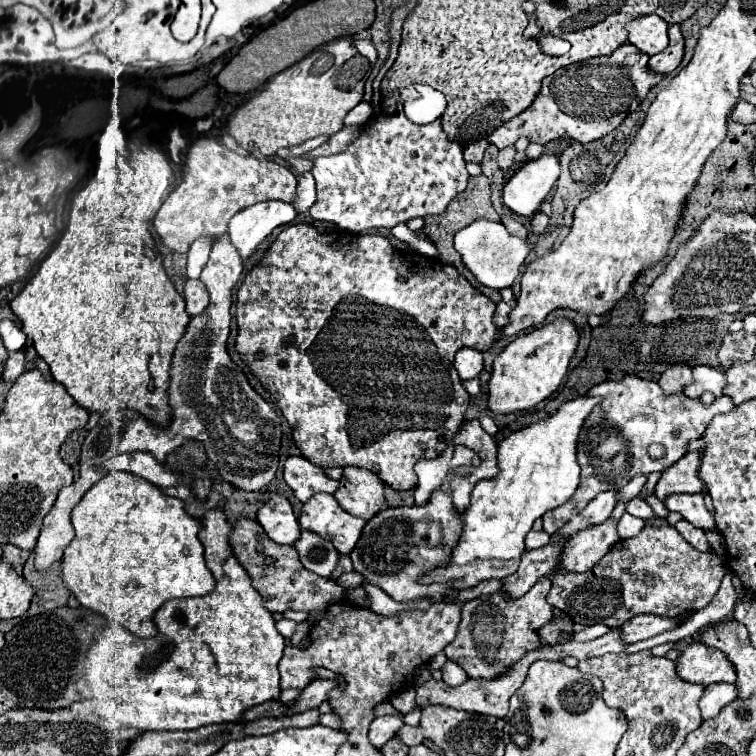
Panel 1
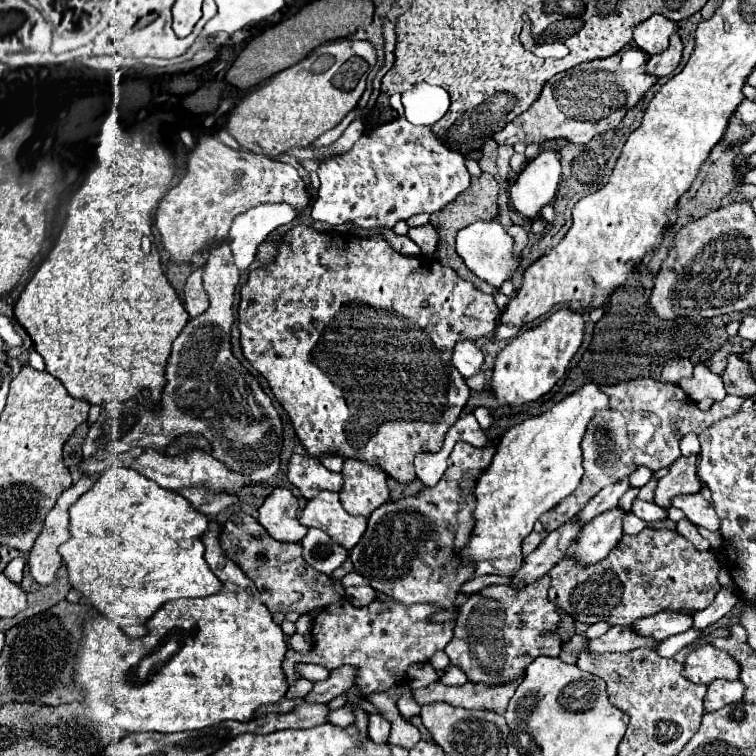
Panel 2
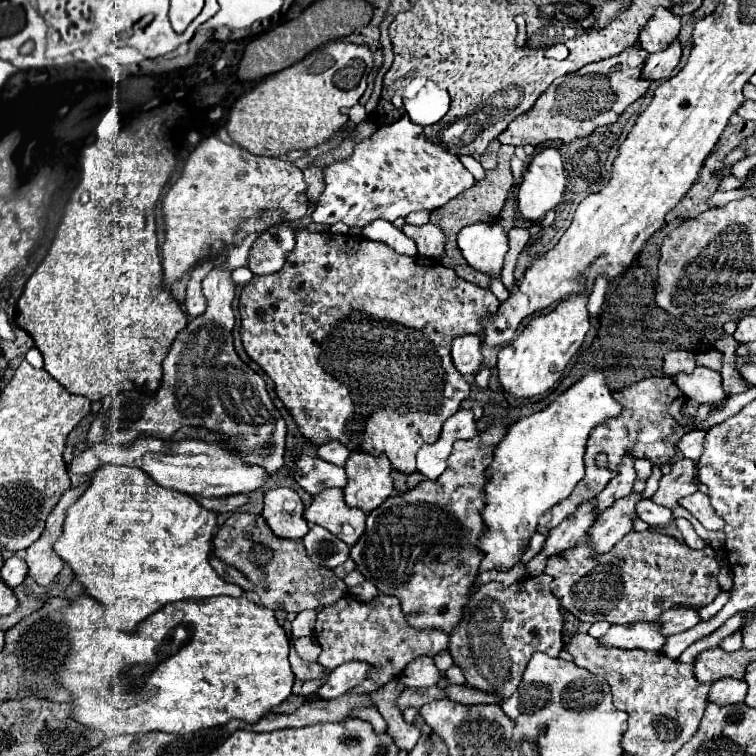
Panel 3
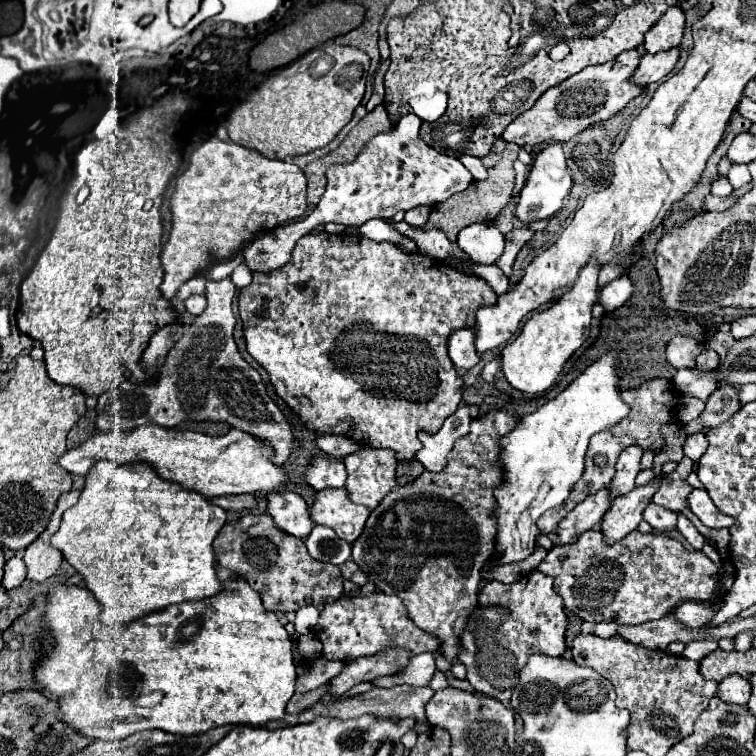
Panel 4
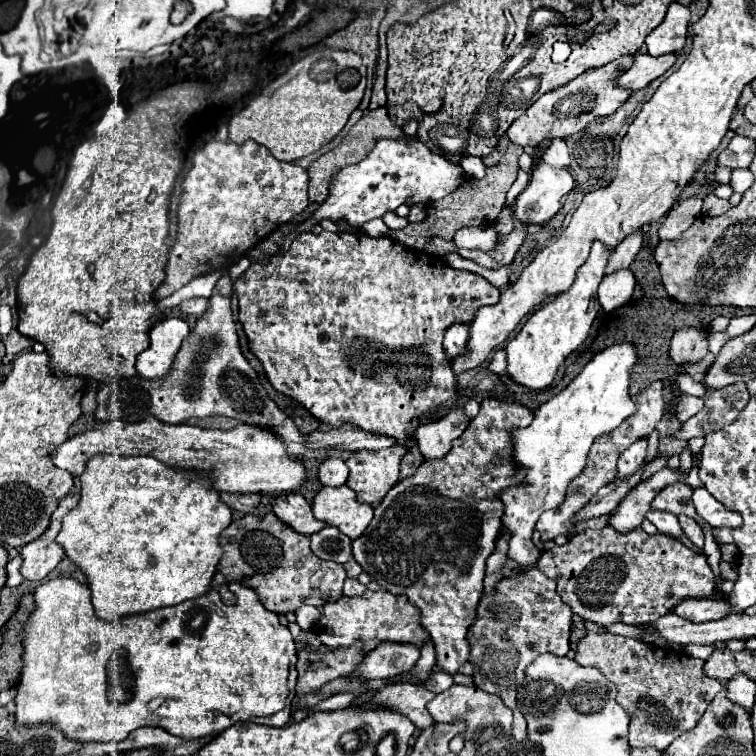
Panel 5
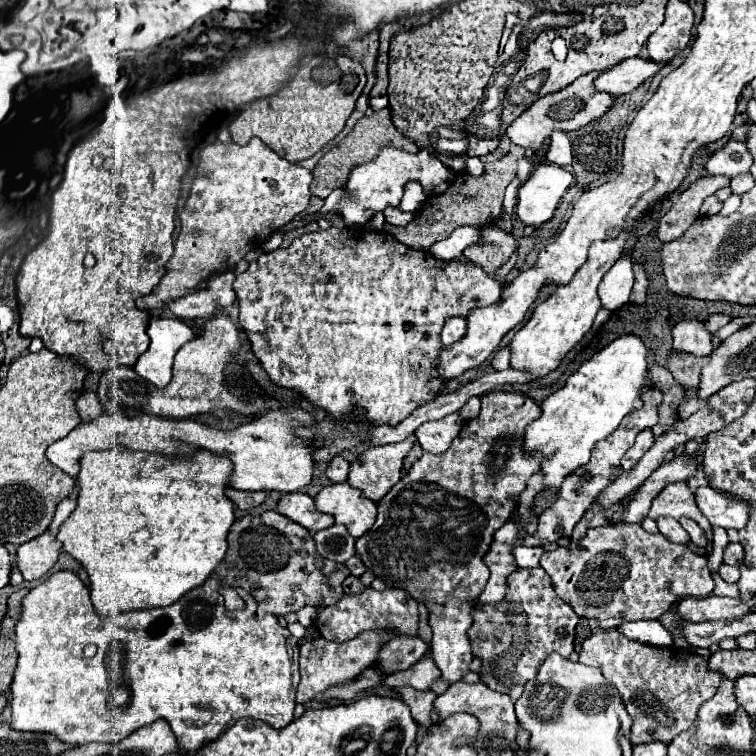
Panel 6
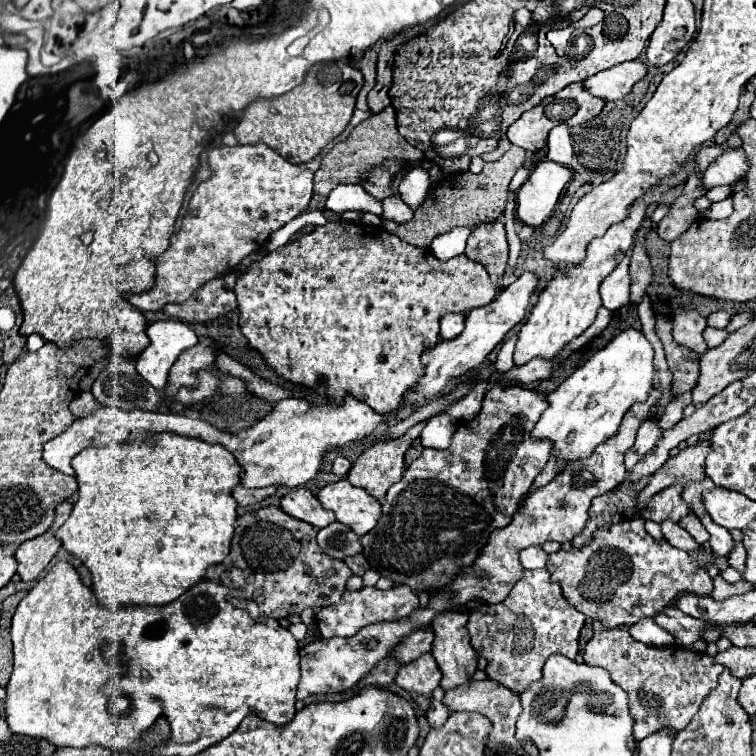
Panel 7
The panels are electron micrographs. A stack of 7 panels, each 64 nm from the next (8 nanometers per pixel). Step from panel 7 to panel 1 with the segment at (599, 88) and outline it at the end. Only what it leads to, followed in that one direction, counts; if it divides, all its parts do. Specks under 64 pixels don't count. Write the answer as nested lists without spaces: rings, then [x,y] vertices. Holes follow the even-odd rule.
[[[672,24],[668,28],[668,38],[670,38],[670,44],[666,50],[662,50],[660,54],[656,56],[650,56],[650,70],[658,72],[658,74],[670,74],[674,72],[680,62],[682,62],[682,54],[684,54],[684,38],[680,34],[680,24]]]

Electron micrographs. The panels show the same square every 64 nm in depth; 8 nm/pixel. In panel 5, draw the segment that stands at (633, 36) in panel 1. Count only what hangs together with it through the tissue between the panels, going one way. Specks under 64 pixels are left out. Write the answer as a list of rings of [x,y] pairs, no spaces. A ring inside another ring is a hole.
[[[670,4],[666,18],[646,36],[646,48],[650,56],[662,56],[680,52],[686,42],[686,30],[690,22],[690,10],[680,4]]]

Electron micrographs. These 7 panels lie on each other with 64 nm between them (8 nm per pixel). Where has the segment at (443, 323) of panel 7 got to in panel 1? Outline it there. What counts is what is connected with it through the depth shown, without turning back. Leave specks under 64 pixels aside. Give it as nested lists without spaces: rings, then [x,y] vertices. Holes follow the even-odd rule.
[[[460,350],[456,354],[456,360],[454,360],[454,368],[458,370],[460,378],[462,380],[470,380],[470,378],[476,378],[482,368],[484,368],[484,362],[482,362],[482,354],[476,352],[476,350]]]

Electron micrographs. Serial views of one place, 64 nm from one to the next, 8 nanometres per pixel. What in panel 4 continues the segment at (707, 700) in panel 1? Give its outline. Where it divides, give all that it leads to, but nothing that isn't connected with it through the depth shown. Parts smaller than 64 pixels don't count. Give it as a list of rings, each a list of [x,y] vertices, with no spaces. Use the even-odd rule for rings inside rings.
[[[732,674],[732,676],[724,678],[722,682],[718,682],[716,696],[718,696],[722,702],[746,706],[746,704],[748,704],[748,694],[750,694],[748,680],[740,678],[738,674]]]

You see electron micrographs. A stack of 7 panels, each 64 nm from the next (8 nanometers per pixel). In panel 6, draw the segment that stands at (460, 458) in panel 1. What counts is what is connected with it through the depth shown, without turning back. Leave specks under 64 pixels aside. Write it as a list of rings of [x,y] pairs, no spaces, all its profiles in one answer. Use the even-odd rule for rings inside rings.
[[[508,392],[484,394],[480,416],[464,424],[462,434],[444,454],[424,452],[412,470],[378,502],[374,526],[356,540],[356,556],[376,578],[388,588],[402,588],[416,602],[426,604],[428,624],[432,628],[432,660],[440,668],[442,678],[450,684],[468,672],[474,658],[466,632],[472,626],[474,600],[480,596],[480,590],[484,590],[490,574],[484,556],[492,544],[492,536],[508,522],[516,496],[520,496],[526,488],[526,480],[540,468],[540,458],[530,458],[522,448],[524,430],[538,416],[540,406],[526,396]]]

